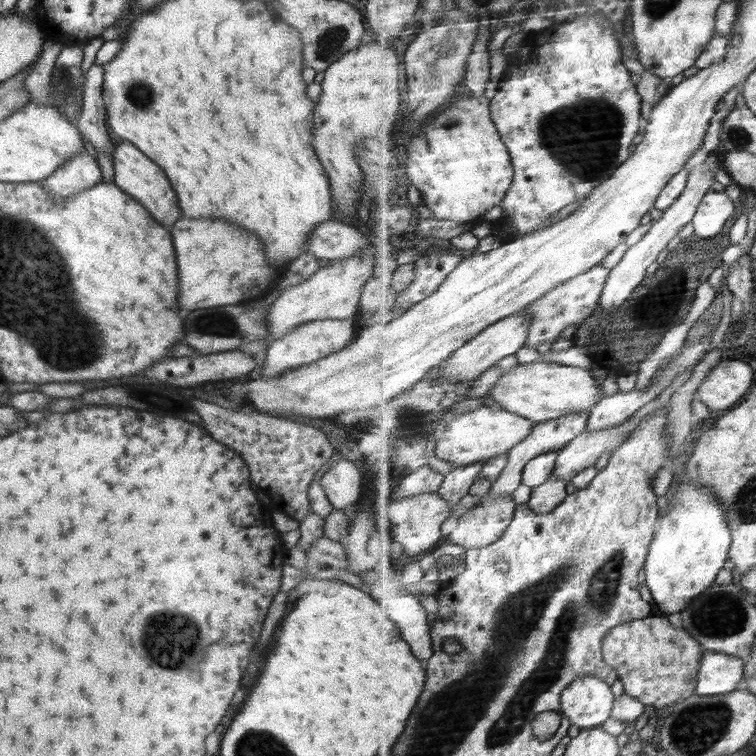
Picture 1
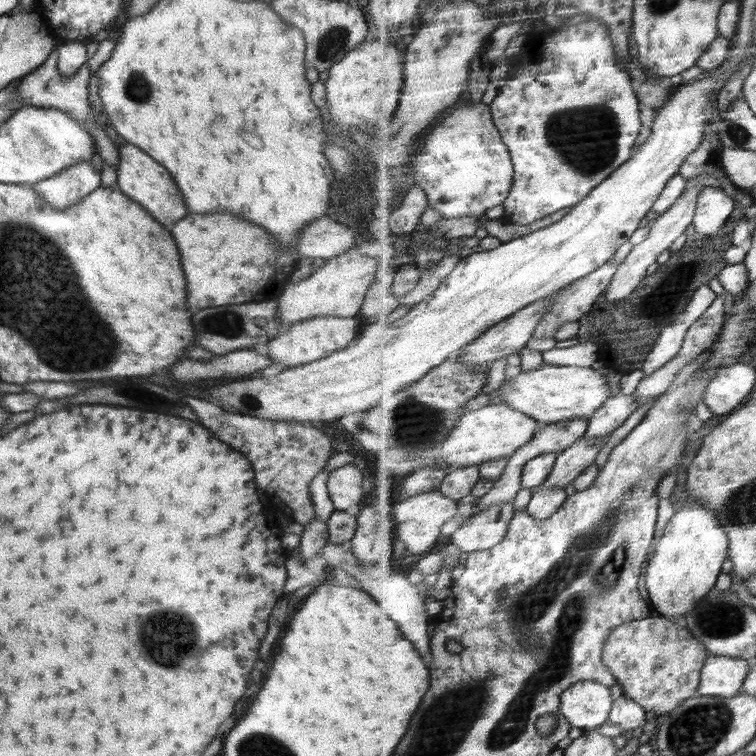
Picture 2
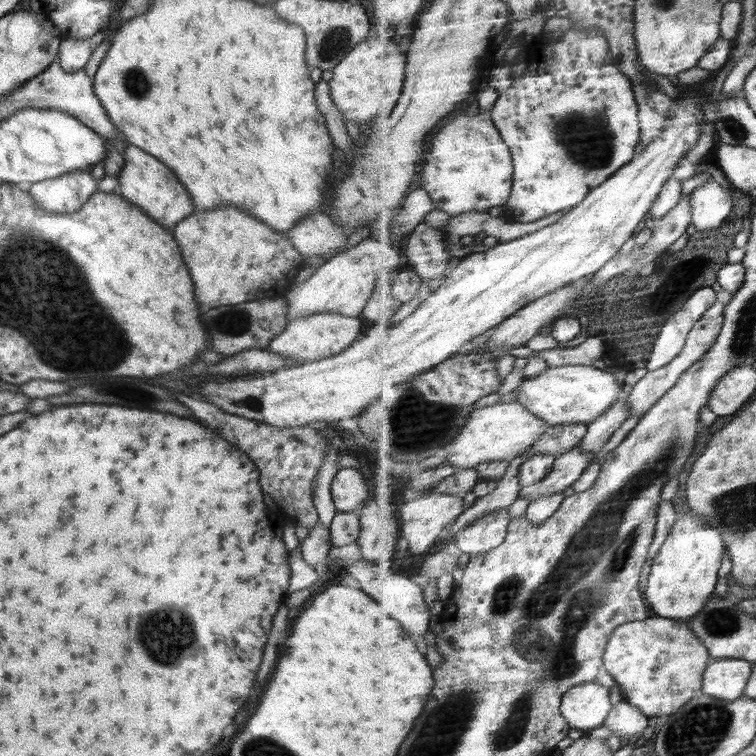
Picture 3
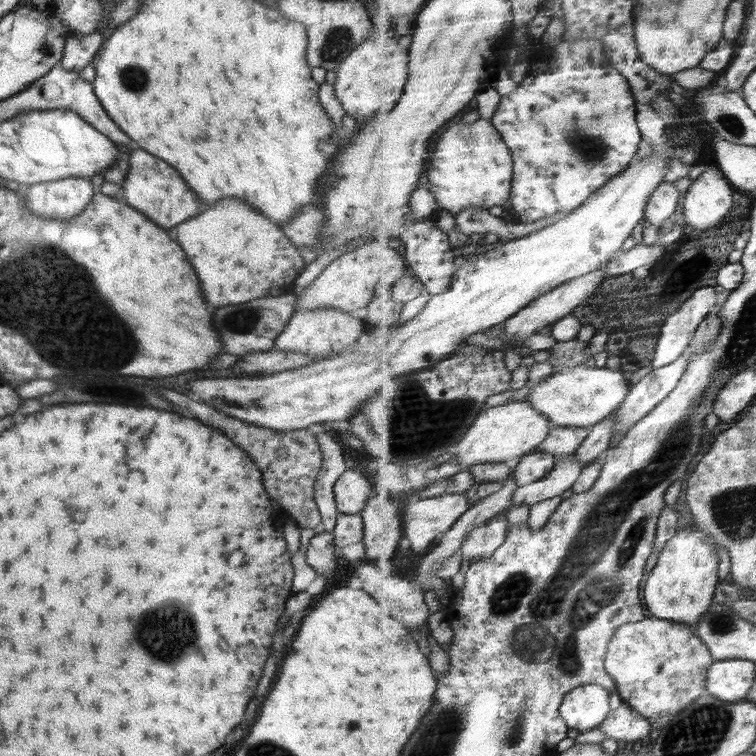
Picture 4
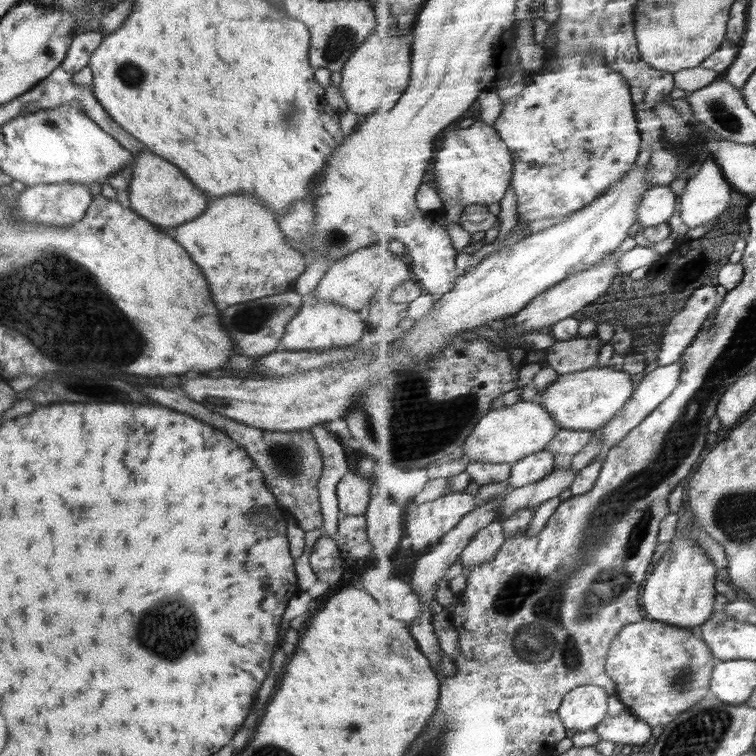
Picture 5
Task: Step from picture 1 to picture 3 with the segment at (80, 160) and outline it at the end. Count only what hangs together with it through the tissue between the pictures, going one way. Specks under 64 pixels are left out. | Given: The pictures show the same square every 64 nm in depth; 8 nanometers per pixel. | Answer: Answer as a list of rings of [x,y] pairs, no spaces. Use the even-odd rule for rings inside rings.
[[[76,170],[48,181],[35,182],[29,193],[38,207],[53,213],[72,213],[98,190],[91,171]]]

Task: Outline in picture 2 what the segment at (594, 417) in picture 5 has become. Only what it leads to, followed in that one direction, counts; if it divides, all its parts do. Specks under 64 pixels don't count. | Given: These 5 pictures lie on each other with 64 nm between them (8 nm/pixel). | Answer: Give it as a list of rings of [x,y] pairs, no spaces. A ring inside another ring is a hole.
[[[544,362],[538,369],[522,371],[501,389],[503,403],[514,410],[536,418],[542,424],[555,423],[578,417],[594,417],[610,398],[608,376],[588,366],[562,366]]]

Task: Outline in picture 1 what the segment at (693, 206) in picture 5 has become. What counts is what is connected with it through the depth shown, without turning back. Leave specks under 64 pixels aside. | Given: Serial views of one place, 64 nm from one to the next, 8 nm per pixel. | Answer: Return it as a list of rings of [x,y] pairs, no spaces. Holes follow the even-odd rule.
[[[710,190],[693,220],[693,233],[702,238],[718,236],[735,216],[734,200],[726,191]]]

